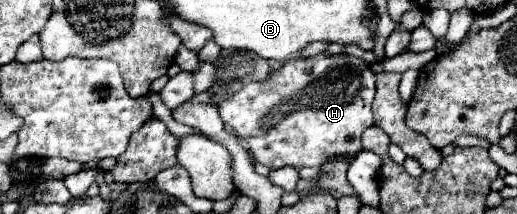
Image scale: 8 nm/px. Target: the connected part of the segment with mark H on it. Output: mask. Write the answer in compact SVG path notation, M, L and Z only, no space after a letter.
M317 54L311 58L291 58L279 70L271 72L265 82L247 84L235 96L219 104L223 122L233 122L233 130L241 138L251 138L251 152L257 162L269 166L271 170L293 166L319 166L331 154L355 156L361 152L361 134L365 128L373 126L371 102L375 96L375 72L361 58L349 54Z

